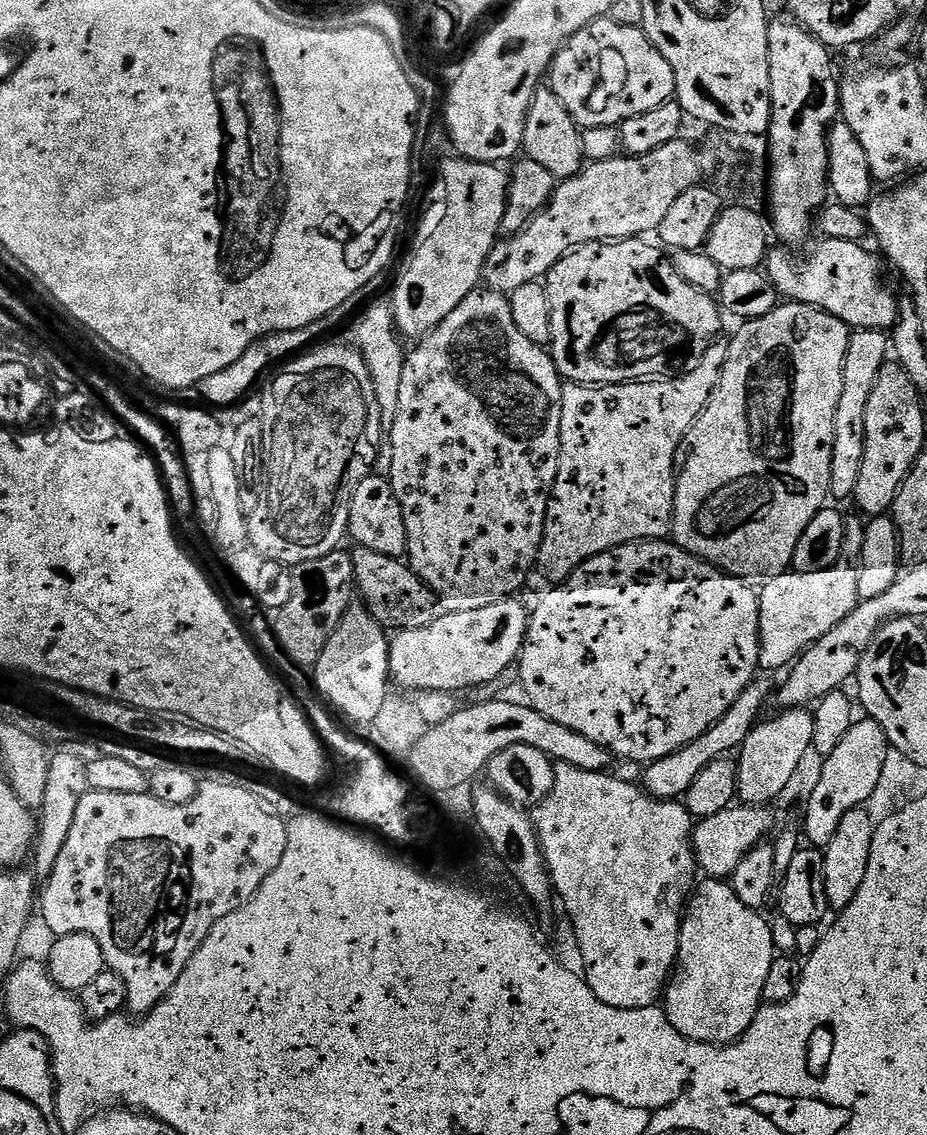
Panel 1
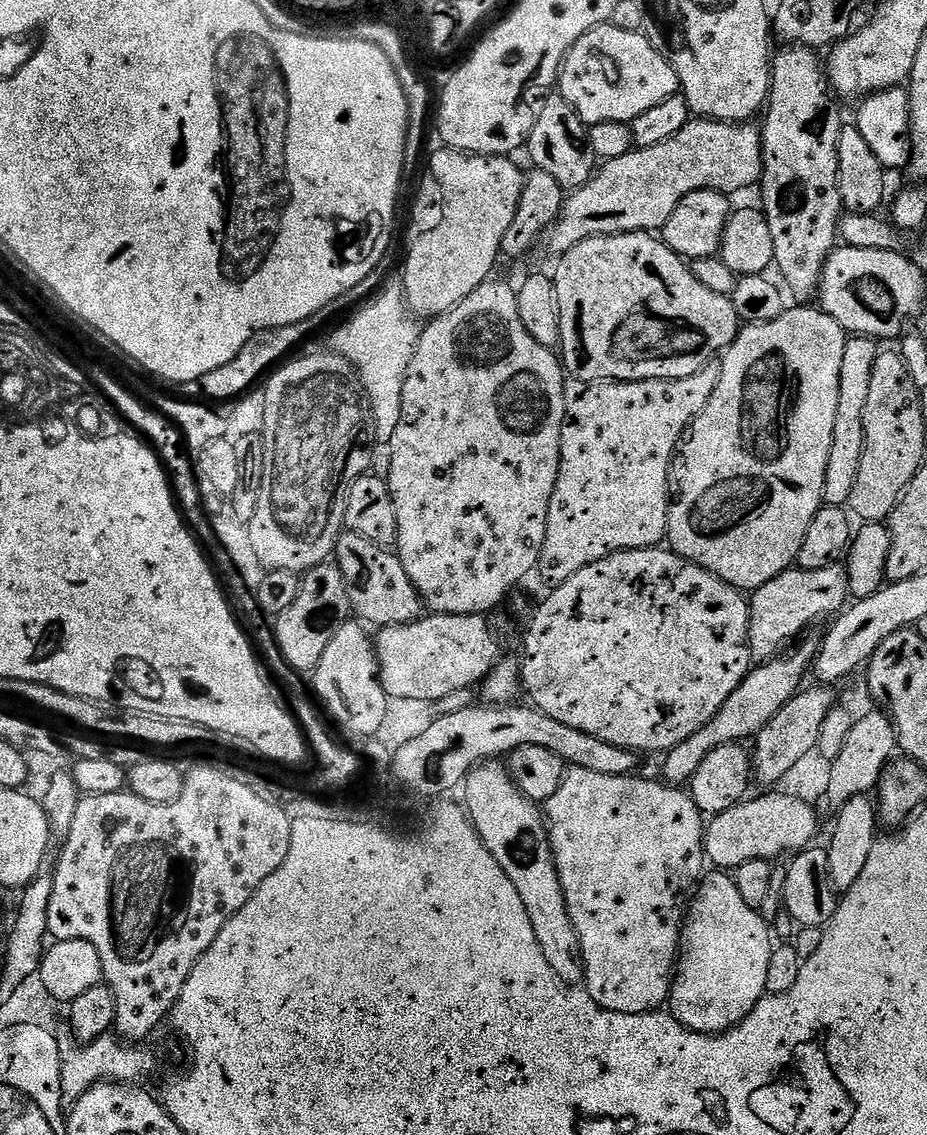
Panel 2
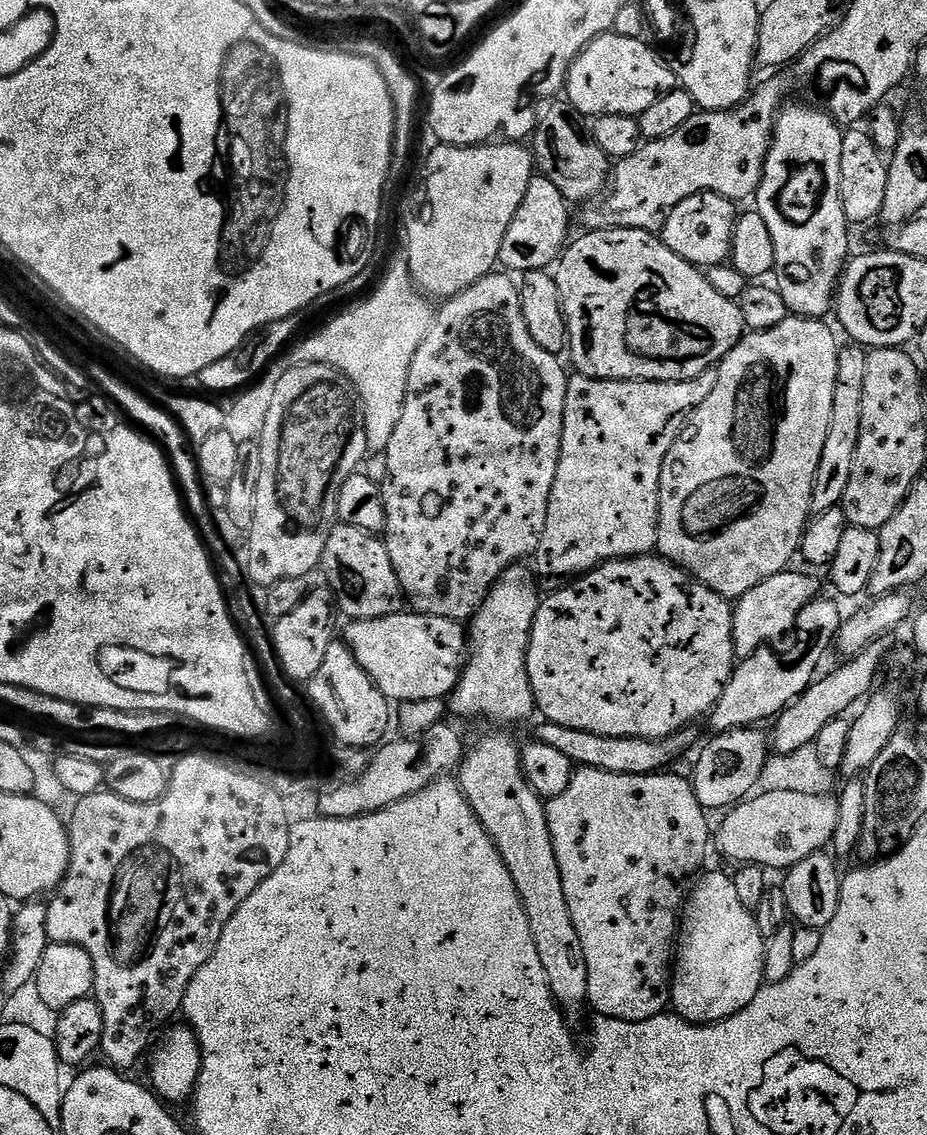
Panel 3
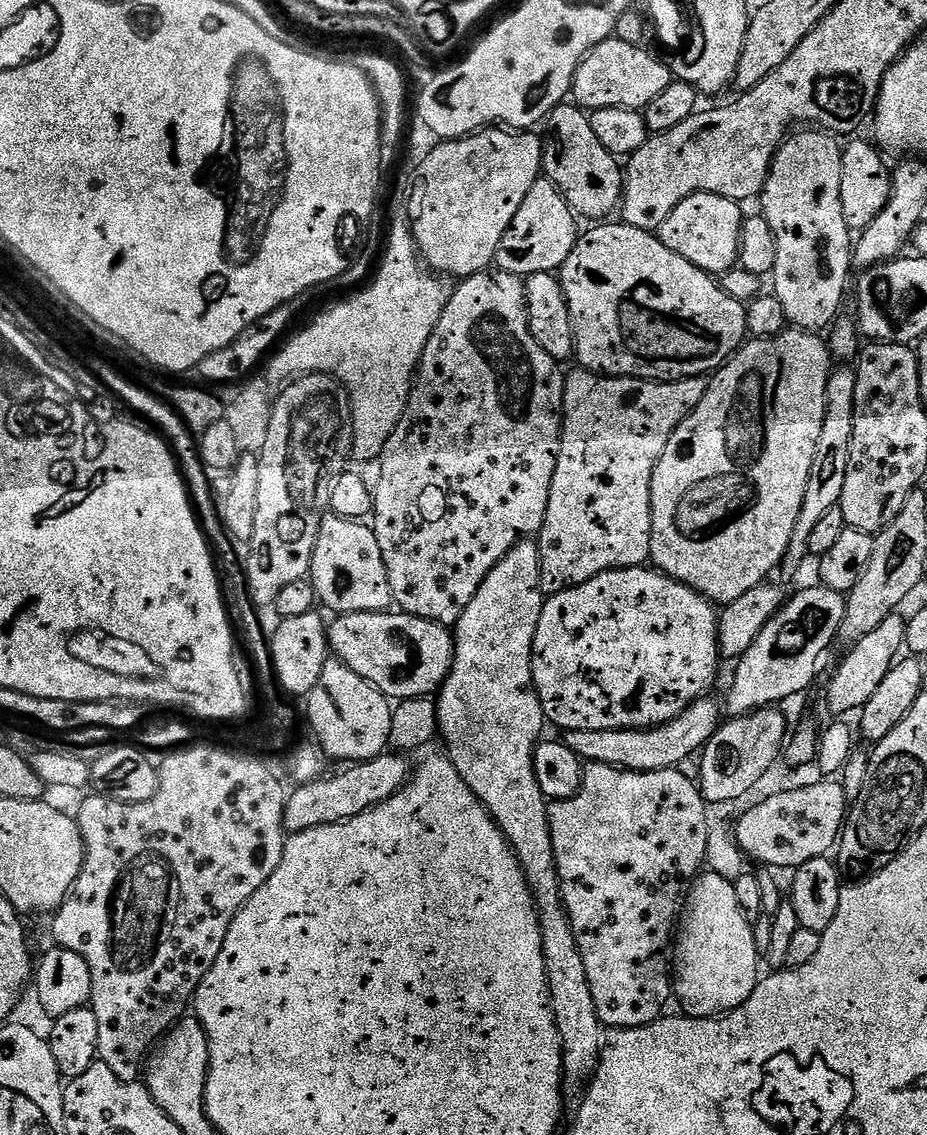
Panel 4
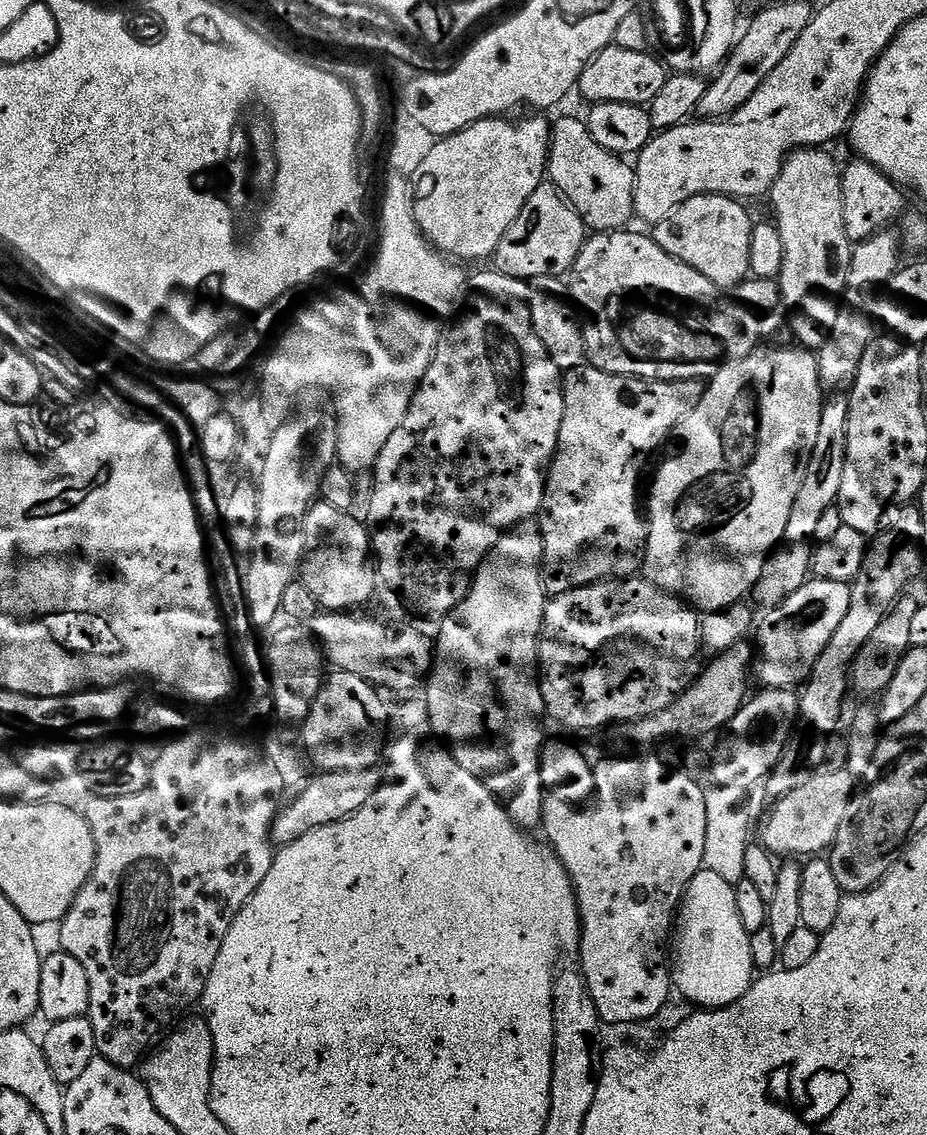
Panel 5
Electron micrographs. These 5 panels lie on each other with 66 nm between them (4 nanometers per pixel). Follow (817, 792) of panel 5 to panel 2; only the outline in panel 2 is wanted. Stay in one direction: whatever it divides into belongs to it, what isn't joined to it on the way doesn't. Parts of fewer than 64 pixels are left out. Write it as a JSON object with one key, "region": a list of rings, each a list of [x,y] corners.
{"region":[[[780,790],[769,792],[772,792],[769,796],[754,797],[755,795],[753,795],[715,815],[707,823],[704,851],[705,857],[711,865],[720,870],[735,870],[748,861],[766,860],[770,862],[781,859],[778,857],[784,854],[795,855],[815,841],[813,839],[818,832],[815,807],[799,801],[798,798],[787,796]]]}

